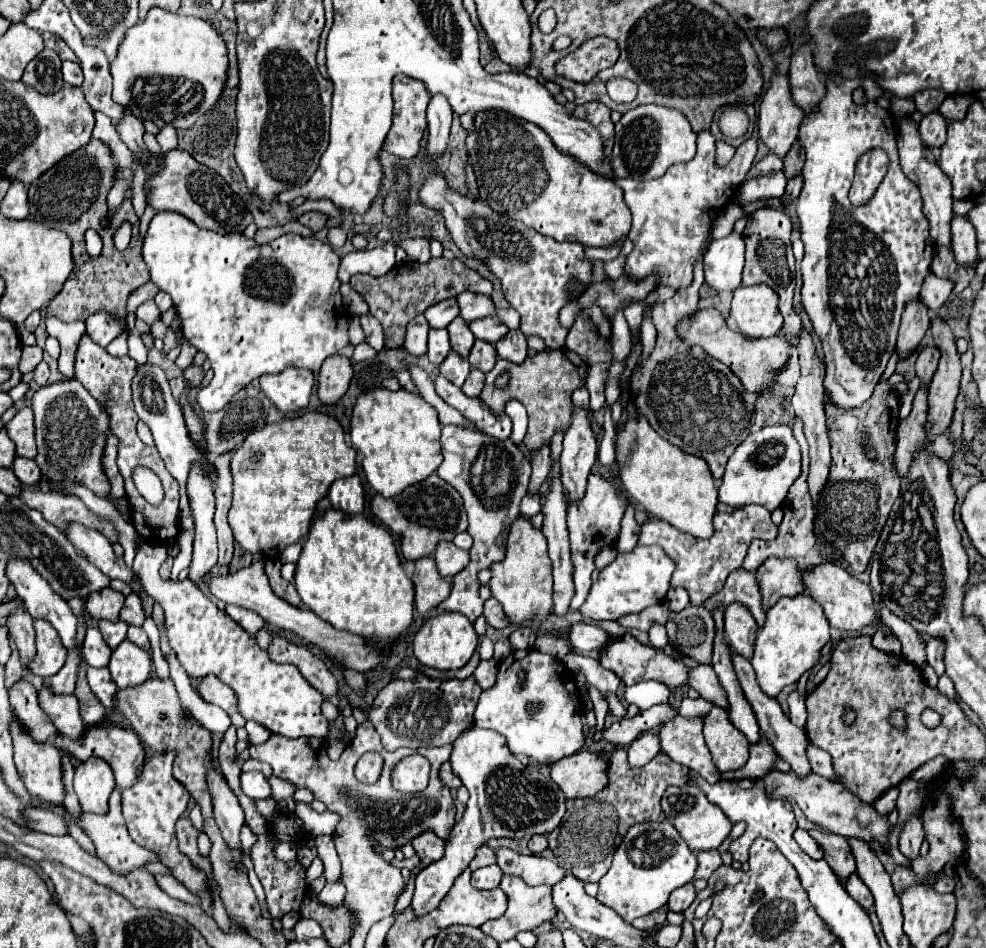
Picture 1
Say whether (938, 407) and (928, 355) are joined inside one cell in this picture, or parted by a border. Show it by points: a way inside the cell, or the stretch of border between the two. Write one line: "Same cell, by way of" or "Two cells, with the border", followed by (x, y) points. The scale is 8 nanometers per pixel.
Two cells, with the border (927, 384), (930, 383), (930, 381), (933, 379), (933, 376), (937, 371), (938, 363), (940, 360), (940, 350), (937, 348), (936, 345)

